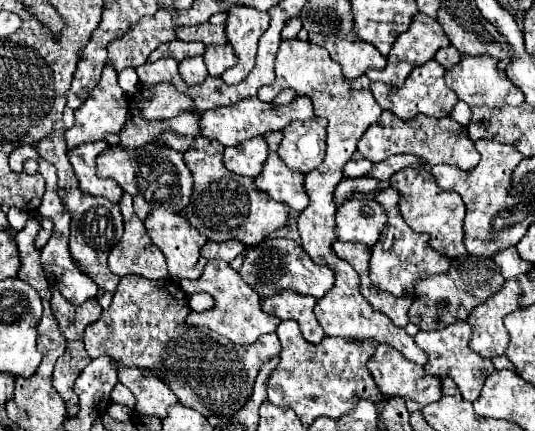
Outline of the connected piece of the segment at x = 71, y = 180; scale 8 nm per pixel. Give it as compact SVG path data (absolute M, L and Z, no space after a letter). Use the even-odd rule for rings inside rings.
M67 107L65 113L63 113L63 129L59 131L53 131L49 137L45 137L43 145L35 143L35 149L39 153L41 159L49 161L51 165L57 167L57 177L59 177L59 197L65 205L65 209L71 213L71 255L73 259L77 261L77 265L105 291L115 291L117 283L119 283L119 277L113 275L109 271L109 265L107 265L107 257L113 249L113 245L117 245L117 241L121 239L121 233L123 233L123 217L121 217L121 211L119 211L119 205L117 203L111 203L109 199L105 197L93 197L93 195L87 195L81 191L79 187L79 181L69 165L69 159L67 159L67 145L65 145L65 131L69 131L73 127L73 111Z

